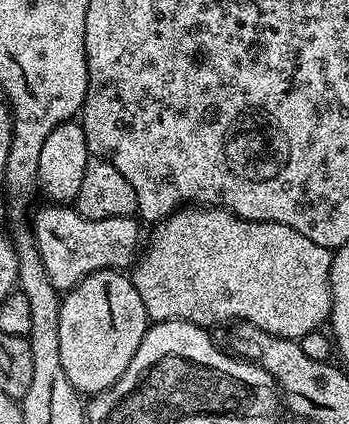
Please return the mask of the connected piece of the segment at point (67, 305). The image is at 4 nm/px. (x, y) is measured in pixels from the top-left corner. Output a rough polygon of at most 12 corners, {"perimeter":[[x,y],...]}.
{"perimeter":[[126,272],[61,300],[61,367],[80,394],[112,389],[149,318]]}

